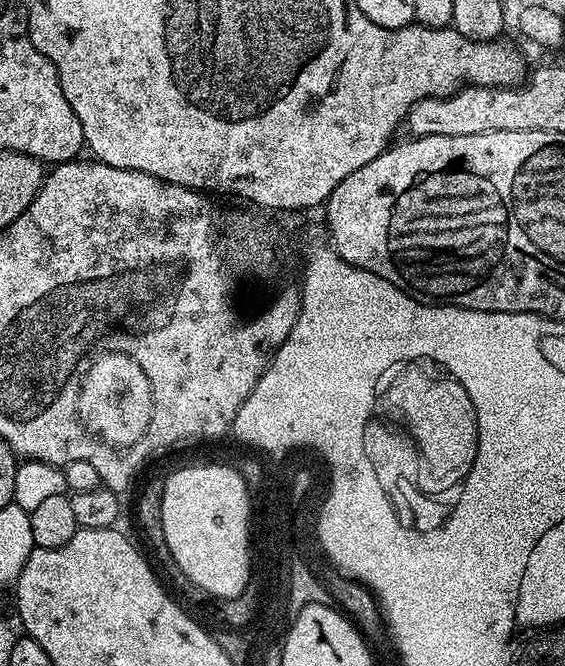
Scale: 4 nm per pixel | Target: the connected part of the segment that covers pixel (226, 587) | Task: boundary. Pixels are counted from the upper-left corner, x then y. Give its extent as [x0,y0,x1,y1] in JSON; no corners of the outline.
[158,464,252,602]

